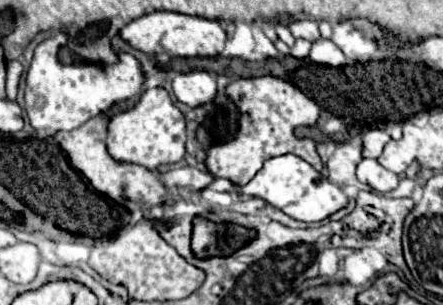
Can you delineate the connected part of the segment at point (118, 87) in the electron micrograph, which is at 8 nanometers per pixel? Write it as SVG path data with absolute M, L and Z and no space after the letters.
M55 32L49 40L35 48L35 56L27 70L25 86L25 110L29 122L36 131L36 137L53 136L59 130L73 130L85 124L89 118L109 110L115 102L125 102L135 98L143 86L143 72L139 62L131 54L119 54L119 62L111 66L103 64L71 64L65 66L57 60L59 48L65 44L67 36Z

